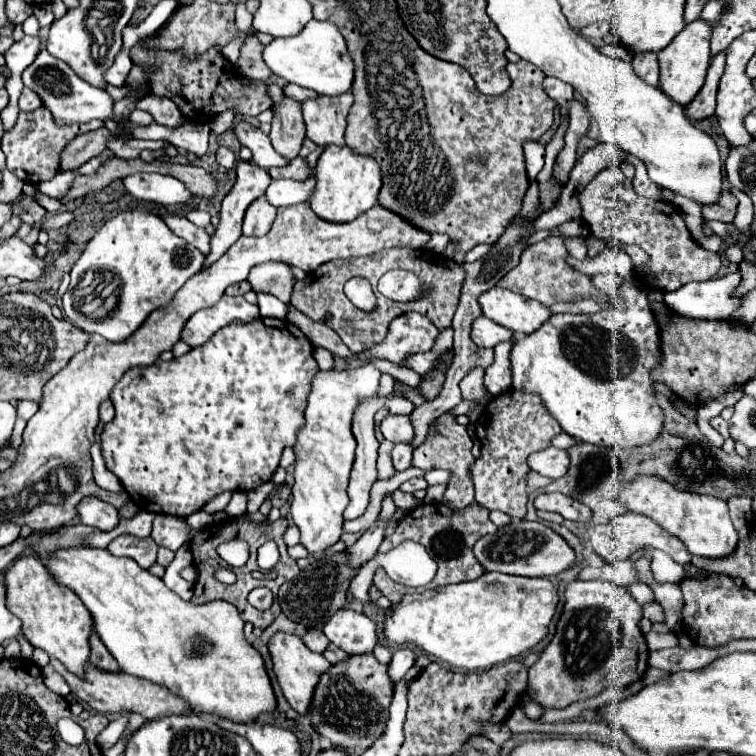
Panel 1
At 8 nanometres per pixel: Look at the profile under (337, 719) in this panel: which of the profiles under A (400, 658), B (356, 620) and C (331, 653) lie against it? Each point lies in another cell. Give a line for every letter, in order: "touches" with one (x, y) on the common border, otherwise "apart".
A: touches (388, 676)
B: touches (360, 653)
C: touches (339, 661)

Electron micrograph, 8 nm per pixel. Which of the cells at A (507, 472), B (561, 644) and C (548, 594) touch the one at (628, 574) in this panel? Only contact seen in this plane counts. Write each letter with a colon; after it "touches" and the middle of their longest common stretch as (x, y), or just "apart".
A: apart
B: touches (597, 579)
C: apart

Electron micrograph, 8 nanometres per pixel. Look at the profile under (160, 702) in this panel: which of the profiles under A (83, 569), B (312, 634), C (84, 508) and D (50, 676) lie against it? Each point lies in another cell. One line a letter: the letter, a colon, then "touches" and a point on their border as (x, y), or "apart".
A: touches (159, 685)
B: apart
C: apart
D: touches (62, 677)

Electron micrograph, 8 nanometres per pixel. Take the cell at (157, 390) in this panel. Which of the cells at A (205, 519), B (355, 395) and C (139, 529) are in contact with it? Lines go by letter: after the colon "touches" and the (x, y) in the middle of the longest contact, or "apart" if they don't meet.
A: touches (191, 514)
B: touches (304, 409)
C: touches (148, 510)

